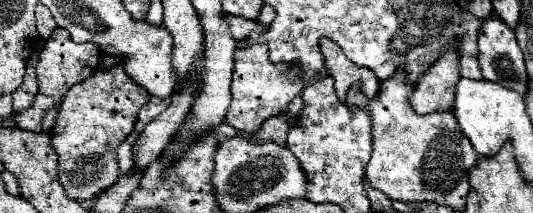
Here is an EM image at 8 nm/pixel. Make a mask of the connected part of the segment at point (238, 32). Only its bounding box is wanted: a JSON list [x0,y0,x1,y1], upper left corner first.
[226,16,268,40]

